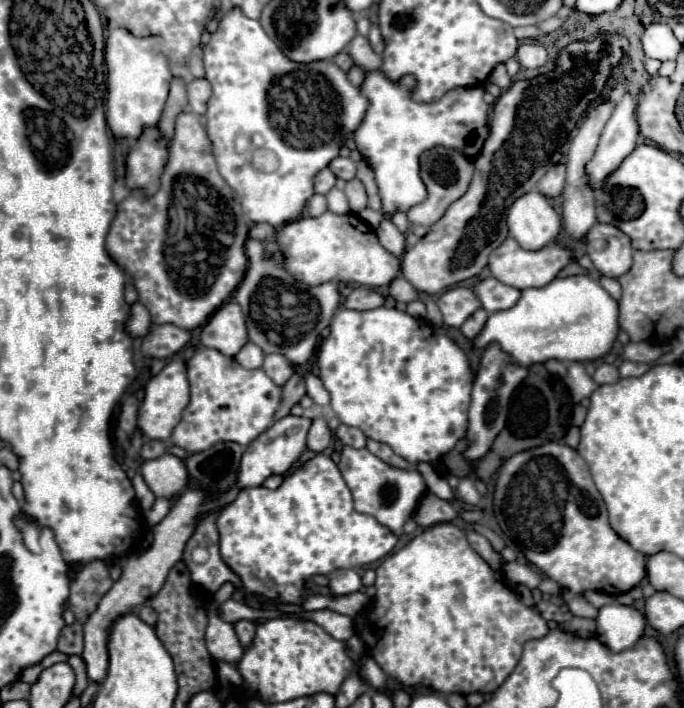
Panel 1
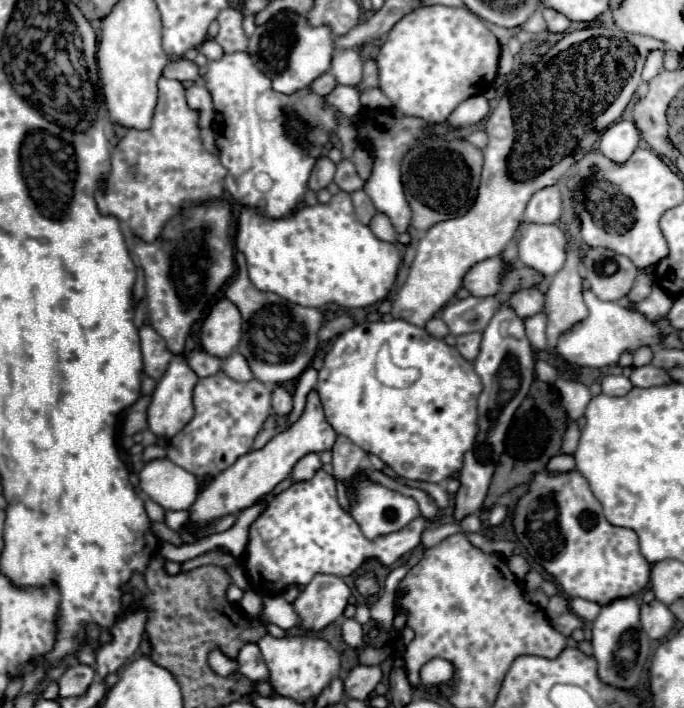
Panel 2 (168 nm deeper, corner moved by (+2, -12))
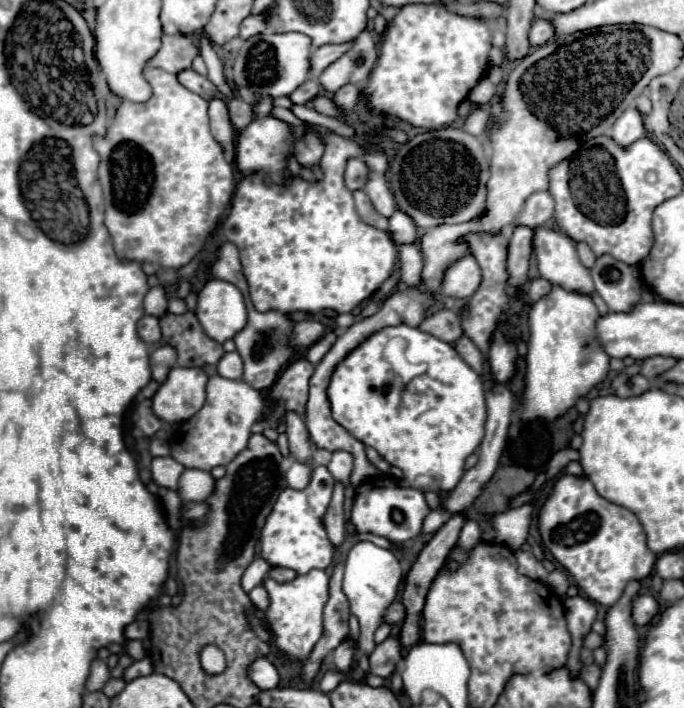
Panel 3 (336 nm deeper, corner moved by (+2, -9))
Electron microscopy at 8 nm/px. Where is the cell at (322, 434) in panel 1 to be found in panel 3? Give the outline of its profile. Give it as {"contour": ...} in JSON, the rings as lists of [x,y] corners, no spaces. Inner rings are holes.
{"contour":[[[293,461],[285,473],[285,479],[291,489],[303,489],[303,487],[307,487],[307,483],[311,479],[311,471],[313,471],[313,467],[309,463]]]}

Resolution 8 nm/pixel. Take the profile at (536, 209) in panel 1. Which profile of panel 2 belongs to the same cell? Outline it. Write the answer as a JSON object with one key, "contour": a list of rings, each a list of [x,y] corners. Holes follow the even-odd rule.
{"contour":[[[521,224],[517,230],[519,260],[543,276],[557,274],[567,256],[567,236],[555,224]]]}

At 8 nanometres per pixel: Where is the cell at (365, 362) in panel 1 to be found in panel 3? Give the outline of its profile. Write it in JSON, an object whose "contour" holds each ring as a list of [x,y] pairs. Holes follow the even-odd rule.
{"contour":[[[405,323],[395,327],[385,327],[381,331],[375,331],[369,335],[361,345],[357,345],[353,351],[345,355],[343,361],[337,363],[329,387],[327,387],[327,399],[331,405],[331,413],[339,425],[343,425],[355,439],[359,439],[363,445],[373,447],[379,451],[379,455],[393,467],[399,467],[405,475],[405,481],[409,487],[419,491],[437,491],[437,493],[449,493],[463,475],[465,459],[479,447],[483,439],[483,427],[487,419],[485,409],[485,389],[483,379],[479,373],[475,373],[453,349],[451,343],[445,343],[429,333],[423,333],[417,327],[409,327]],[[401,337],[405,341],[407,361],[409,363],[427,363],[427,371],[419,377],[415,377],[409,383],[401,383],[391,373],[391,367],[381,359],[381,353],[389,339]]]}

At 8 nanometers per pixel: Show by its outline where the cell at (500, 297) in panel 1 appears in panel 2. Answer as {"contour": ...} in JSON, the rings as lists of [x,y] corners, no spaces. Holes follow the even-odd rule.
{"contour":[[[523,288],[511,294],[509,298],[511,298],[511,306],[515,308],[515,312],[519,312],[521,318],[535,316],[545,304],[545,296],[539,292],[539,288]]]}

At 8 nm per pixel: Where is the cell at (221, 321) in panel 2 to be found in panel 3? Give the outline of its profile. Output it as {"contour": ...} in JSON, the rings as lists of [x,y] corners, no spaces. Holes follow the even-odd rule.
{"contour":[[[211,279],[203,287],[195,315],[203,331],[219,343],[233,339],[247,323],[247,311],[239,289],[221,279]]]}

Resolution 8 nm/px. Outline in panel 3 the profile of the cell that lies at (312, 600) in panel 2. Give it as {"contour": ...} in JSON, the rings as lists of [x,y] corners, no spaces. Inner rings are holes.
{"contour":[[[313,569],[307,575],[297,575],[289,583],[275,583],[273,579],[265,579],[263,585],[271,597],[271,605],[265,615],[279,651],[285,655],[285,659],[291,661],[307,659],[323,633],[323,607],[329,597],[329,575],[321,569]]]}

